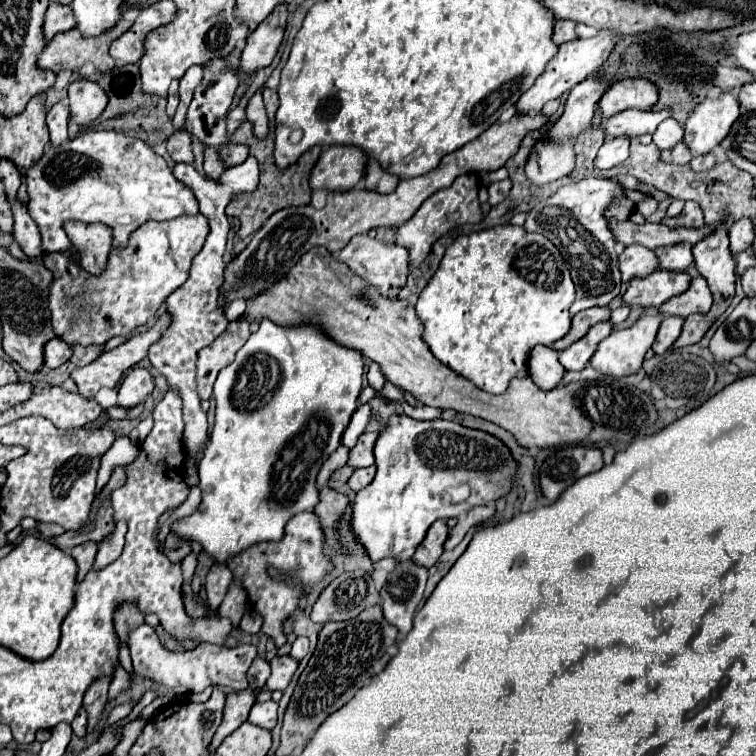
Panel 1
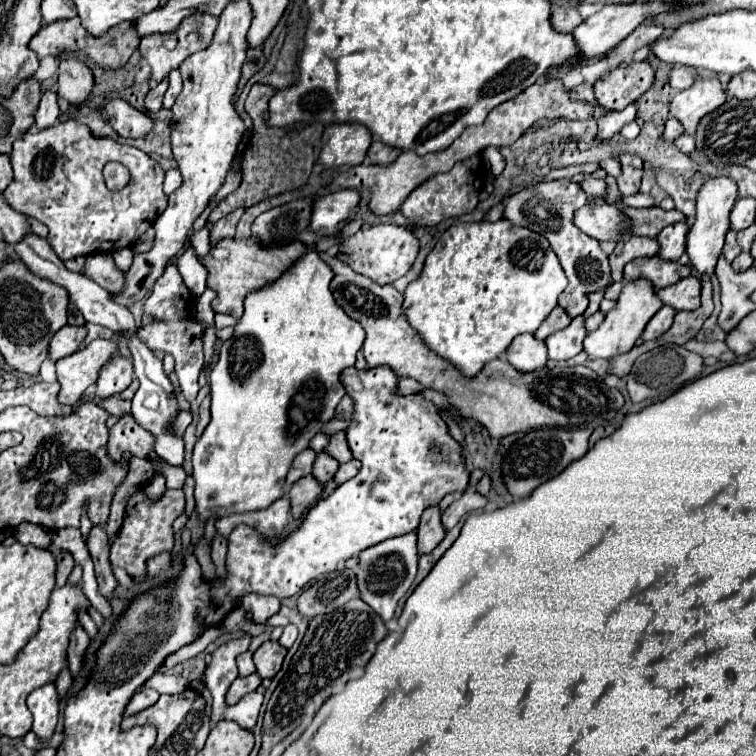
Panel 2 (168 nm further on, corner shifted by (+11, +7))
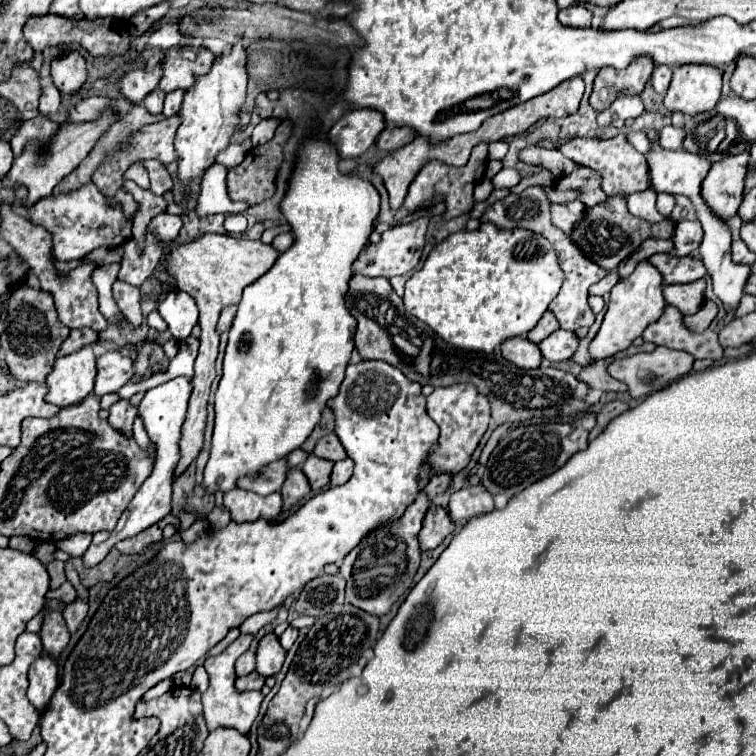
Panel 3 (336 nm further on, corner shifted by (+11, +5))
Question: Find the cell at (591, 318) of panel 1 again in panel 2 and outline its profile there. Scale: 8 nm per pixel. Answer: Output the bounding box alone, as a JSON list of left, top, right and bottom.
[536,306,570,340]

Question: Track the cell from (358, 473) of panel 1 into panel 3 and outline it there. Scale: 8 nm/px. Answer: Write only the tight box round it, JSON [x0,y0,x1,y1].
[330,458,354,486]

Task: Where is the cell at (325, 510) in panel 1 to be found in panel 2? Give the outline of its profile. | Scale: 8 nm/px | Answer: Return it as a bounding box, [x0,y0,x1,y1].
[288,476,322,520]

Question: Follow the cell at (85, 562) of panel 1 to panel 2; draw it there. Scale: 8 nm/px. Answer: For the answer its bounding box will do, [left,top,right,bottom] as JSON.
[56,550,74,586]

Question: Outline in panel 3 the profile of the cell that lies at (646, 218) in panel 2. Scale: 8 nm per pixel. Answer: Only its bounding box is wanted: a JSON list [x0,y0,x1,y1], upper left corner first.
[570,196,674,272]

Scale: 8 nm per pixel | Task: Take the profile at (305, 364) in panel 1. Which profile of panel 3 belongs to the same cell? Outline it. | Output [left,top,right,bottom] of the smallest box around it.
[204,138,380,492]

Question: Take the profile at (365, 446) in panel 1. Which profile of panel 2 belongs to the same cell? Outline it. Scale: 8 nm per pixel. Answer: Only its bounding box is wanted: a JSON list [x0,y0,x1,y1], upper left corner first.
[324,432,352,462]

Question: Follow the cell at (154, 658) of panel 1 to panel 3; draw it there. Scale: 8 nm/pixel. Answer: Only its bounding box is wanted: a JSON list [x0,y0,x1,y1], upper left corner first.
[202,634,264,734]

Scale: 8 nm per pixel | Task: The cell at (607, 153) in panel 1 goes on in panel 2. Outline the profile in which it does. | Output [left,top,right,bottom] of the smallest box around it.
[598,104,636,140]

